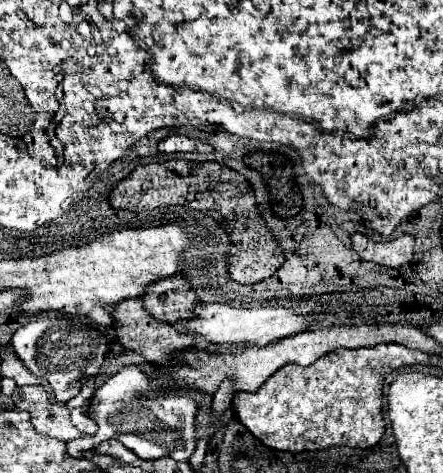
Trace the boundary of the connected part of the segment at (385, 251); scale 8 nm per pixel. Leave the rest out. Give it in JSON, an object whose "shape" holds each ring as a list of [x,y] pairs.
{"shape":[[[355,233],[351,237],[351,243],[363,261],[373,261],[377,265],[395,269],[411,261],[415,239],[411,235],[401,235],[399,239],[393,239],[387,243],[373,243],[365,235]]]}

